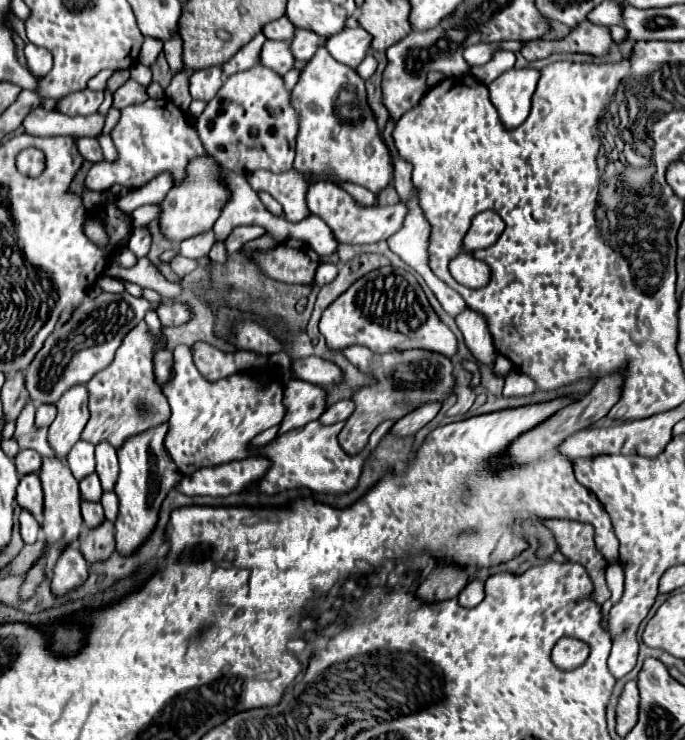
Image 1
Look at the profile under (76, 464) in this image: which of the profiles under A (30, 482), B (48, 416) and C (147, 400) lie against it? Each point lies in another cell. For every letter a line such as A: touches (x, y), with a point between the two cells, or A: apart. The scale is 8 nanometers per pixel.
A: apart
B: apart
C: touches (88, 441)

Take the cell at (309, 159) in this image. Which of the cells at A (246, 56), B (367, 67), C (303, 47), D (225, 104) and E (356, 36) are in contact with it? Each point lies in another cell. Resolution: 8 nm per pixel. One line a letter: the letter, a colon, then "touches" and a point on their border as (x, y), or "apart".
A: apart
B: touches (358, 74)
C: touches (315, 51)
D: touches (298, 128)
E: touches (337, 60)

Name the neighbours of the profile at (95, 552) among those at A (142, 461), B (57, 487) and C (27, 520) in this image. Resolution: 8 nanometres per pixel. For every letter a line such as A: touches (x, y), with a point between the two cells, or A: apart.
A: touches (114, 535)
B: touches (79, 533)
C: apart

